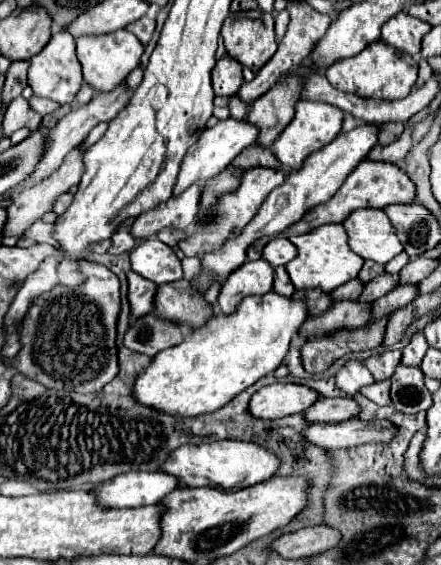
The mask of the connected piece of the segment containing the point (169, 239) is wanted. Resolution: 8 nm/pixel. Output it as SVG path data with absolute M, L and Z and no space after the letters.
M163 228L163 232L159 232L157 238L159 238L161 242L165 242L167 246L177 246L177 242L185 238L185 230L177 230L177 228Z

